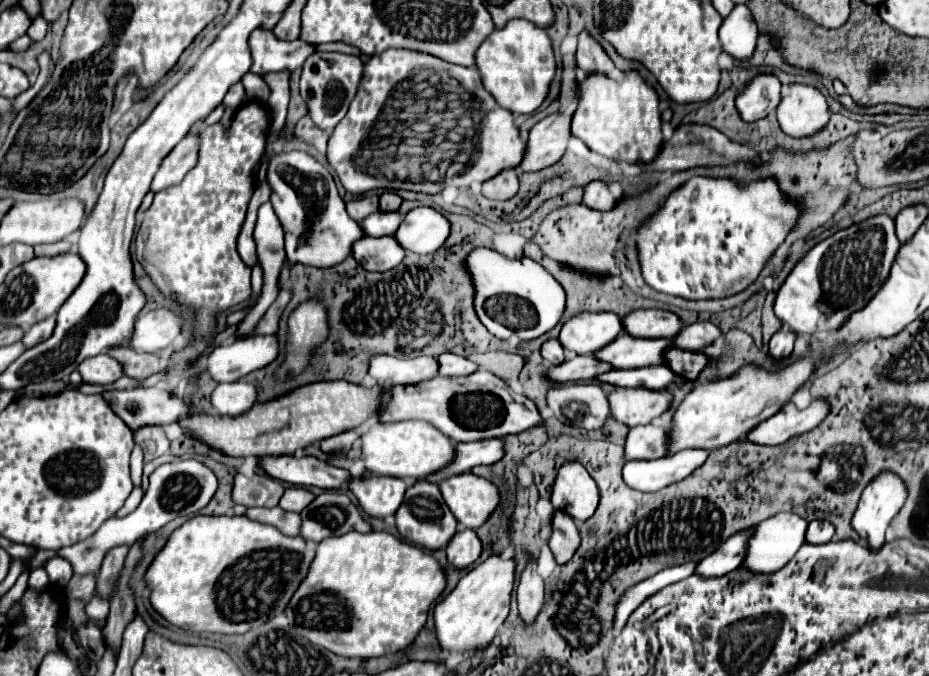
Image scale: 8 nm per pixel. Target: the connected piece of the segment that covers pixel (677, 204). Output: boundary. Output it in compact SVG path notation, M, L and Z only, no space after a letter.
M694 177L690 179L686 185L682 185L680 189L676 189L668 201L664 203L664 207L640 229L636 243L638 243L638 251L640 251L640 265L642 265L642 277L644 281L654 287L656 291L668 293L668 295L676 295L676 297L684 297L684 299L724 299L730 295L740 293L742 289L746 289L750 283L754 283L754 279L758 277L758 273L762 271L762 267L766 265L766 259L774 253L774 249L784 241L784 237L790 233L790 229L794 227L798 215L802 211L802 205L794 205L790 203L778 189L774 179L768 181L760 181L760 183L750 183L748 187L738 185L732 179L708 179L708 177Z

